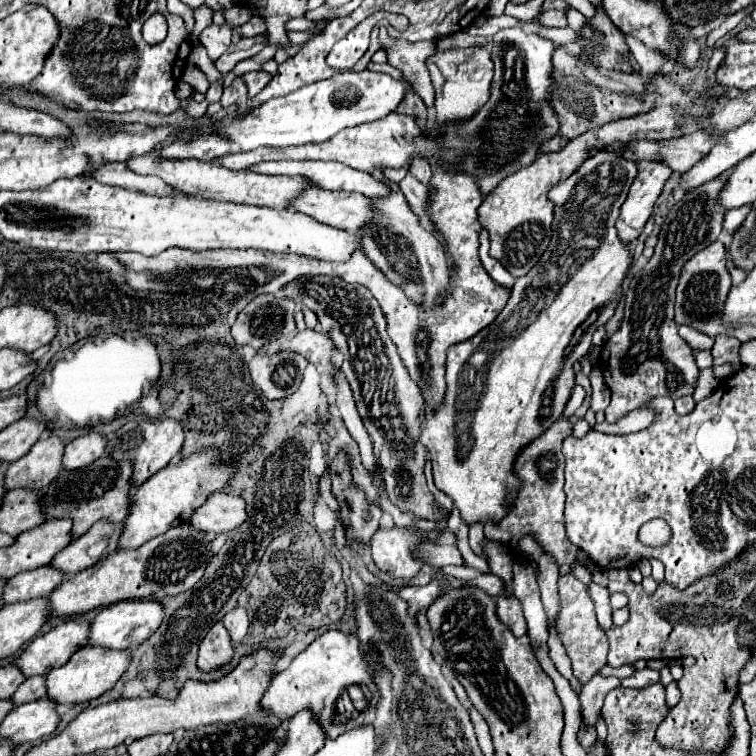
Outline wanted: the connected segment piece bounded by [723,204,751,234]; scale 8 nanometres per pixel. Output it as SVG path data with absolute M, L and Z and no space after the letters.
M745 204L745 206L739 206L739 208L735 208L735 210L729 210L727 214L725 214L725 228L729 230L729 234L733 234L739 226L741 226L741 222L743 222L743 218L749 214L749 210L751 210L751 206L749 204Z

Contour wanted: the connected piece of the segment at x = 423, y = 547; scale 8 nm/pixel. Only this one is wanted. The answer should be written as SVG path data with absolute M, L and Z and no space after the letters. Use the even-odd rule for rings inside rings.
M425 542L420 545L415 552L419 559L424 560L425 564L434 567L443 567L446 565L463 564L464 560L458 548L453 545L437 545Z

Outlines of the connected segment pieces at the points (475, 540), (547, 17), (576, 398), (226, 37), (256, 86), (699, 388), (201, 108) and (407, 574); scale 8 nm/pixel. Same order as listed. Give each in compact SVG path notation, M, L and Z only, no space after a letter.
M471 524L469 526L469 546L473 548L473 552L477 552L481 558L485 558L485 554L481 552L481 544L483 544L483 526Z
M545 10L543 14L537 16L541 24L545 26L559 26L565 28L567 26L567 18L565 18L565 10Z
M577 384L577 386L573 388L573 392L571 392L571 400L565 404L565 410L563 410L563 414L561 414L561 420L569 420L571 414L583 404L583 398L585 398L585 390Z
M211 24L211 26L207 26L201 34L199 34L199 40L201 40L201 44L205 46L205 50L207 50L207 54L209 54L209 58L211 60L217 60L227 48L229 48L229 44L231 44L231 28L227 26L227 24L223 24L223 26L215 26L215 24Z
M257 70L257 72L247 72L247 74L243 74L241 78L245 80L247 90L249 90L249 96L253 98L255 94L259 94L259 92L267 86L267 82L269 82L273 76L267 74L267 72L263 72L263 70Z
M707 368L707 370L701 370L699 378L697 378L697 384L695 384L695 392L693 392L693 400L695 402L701 402L703 398L707 398L711 392L713 392L713 384L717 380L713 378L713 370Z
M194 100L189 101L189 104L187 105L187 113L190 117L197 119L202 117L205 112L207 111L209 103L204 100L201 103L198 103Z
M393 528L393 530L377 530L377 534L371 538L371 554L375 566L389 574L393 580L411 580L421 570L423 562L413 556L413 550L423 540L423 534L407 532L405 528Z

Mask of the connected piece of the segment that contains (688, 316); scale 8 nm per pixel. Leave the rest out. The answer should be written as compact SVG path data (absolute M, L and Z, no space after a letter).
M717 240L711 246L703 248L701 252L697 252L691 260L685 262L681 276L679 276L679 284L675 290L675 322L681 326L689 326L693 330L699 330L711 338L719 336L719 334L729 334L735 336L739 328L729 328L725 322L725 300L727 300L727 292L731 288L731 276L727 270L727 258L725 258L725 246Z

